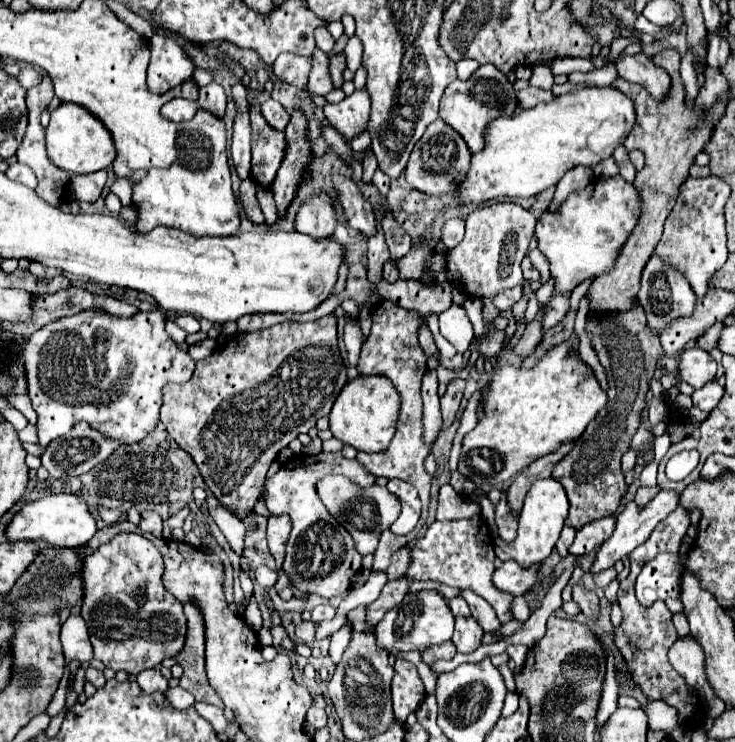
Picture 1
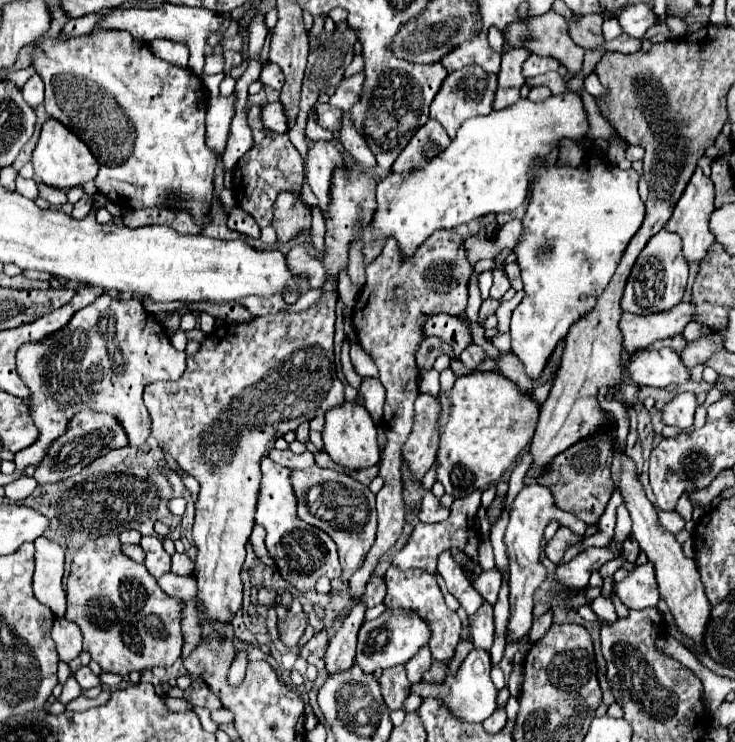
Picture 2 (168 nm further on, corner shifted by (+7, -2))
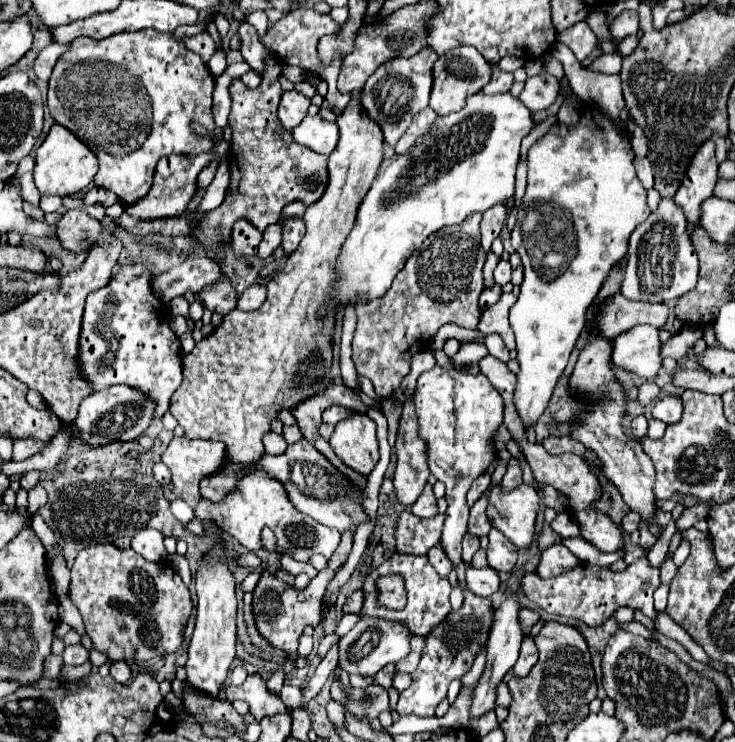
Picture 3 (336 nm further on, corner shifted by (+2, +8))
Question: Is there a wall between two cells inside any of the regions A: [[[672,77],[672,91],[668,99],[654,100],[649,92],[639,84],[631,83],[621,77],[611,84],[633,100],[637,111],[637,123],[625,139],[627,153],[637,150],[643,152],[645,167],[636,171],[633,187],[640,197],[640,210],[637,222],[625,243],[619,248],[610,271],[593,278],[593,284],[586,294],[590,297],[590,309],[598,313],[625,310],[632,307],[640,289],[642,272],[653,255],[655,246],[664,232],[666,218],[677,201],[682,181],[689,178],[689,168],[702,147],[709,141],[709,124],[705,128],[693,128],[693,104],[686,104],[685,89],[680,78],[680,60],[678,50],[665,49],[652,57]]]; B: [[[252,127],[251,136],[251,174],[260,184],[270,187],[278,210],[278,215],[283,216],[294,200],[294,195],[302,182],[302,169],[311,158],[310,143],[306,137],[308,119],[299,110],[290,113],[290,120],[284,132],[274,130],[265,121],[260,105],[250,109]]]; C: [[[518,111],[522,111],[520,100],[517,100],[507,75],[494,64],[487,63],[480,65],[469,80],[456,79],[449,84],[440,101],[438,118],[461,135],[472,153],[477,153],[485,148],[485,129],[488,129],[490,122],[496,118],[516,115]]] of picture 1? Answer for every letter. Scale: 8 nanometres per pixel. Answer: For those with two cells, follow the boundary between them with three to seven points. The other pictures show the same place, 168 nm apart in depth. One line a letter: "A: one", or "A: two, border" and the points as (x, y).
A: one
B: two, border (284, 132), (285, 144), (282, 160), (270, 183), (270, 187)
C: one

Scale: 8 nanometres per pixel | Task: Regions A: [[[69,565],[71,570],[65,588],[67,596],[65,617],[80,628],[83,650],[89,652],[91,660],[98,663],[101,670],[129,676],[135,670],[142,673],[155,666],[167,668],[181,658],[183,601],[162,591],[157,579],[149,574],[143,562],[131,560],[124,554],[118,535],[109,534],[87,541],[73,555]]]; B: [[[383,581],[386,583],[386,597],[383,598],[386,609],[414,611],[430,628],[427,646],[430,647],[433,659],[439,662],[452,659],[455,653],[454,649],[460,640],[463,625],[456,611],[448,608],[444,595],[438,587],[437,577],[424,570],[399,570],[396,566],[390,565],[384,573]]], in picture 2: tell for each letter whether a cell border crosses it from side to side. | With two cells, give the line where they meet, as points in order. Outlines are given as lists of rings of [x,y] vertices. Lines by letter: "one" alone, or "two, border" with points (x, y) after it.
A: one
B: one

